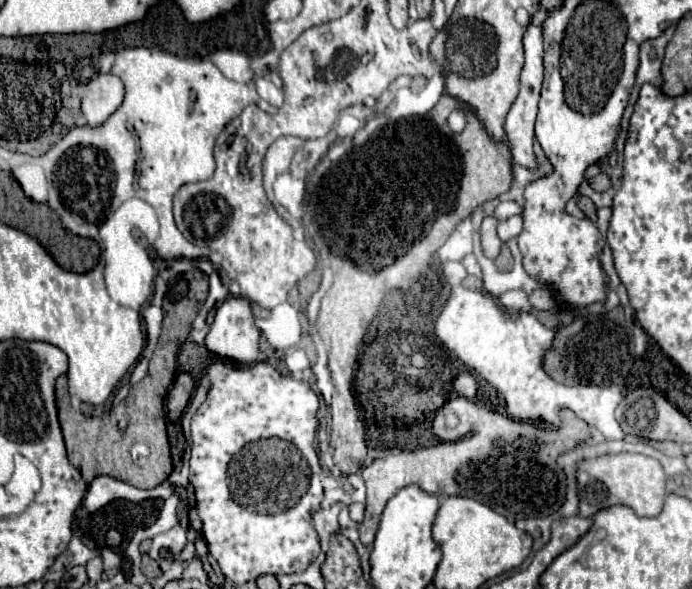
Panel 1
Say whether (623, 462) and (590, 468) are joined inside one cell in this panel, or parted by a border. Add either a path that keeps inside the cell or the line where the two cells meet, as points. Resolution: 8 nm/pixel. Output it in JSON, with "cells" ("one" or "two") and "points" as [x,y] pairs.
{"cells":"one","points":[[606,467]]}

